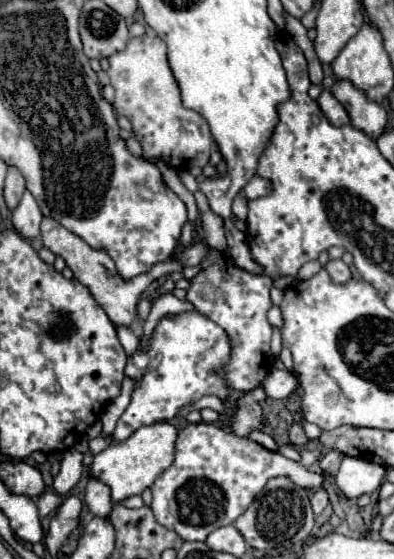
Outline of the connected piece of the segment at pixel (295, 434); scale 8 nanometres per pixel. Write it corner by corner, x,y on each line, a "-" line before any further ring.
295,421
291,427
289,427
289,443
293,445
293,447
303,447
303,445
307,445
311,439
305,435
305,431
303,431
303,427

